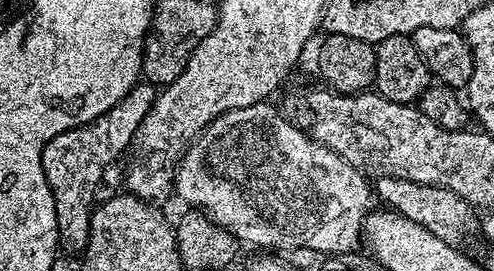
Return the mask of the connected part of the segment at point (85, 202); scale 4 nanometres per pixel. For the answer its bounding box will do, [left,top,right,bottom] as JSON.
[41,81,158,252]

